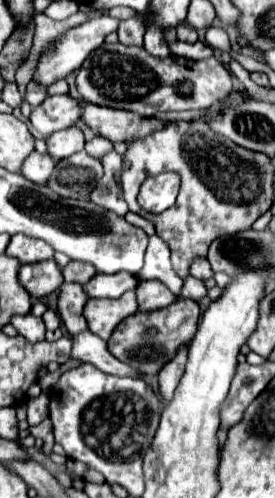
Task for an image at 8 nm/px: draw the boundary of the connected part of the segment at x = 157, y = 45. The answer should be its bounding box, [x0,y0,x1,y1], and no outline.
[145,25,171,59]

